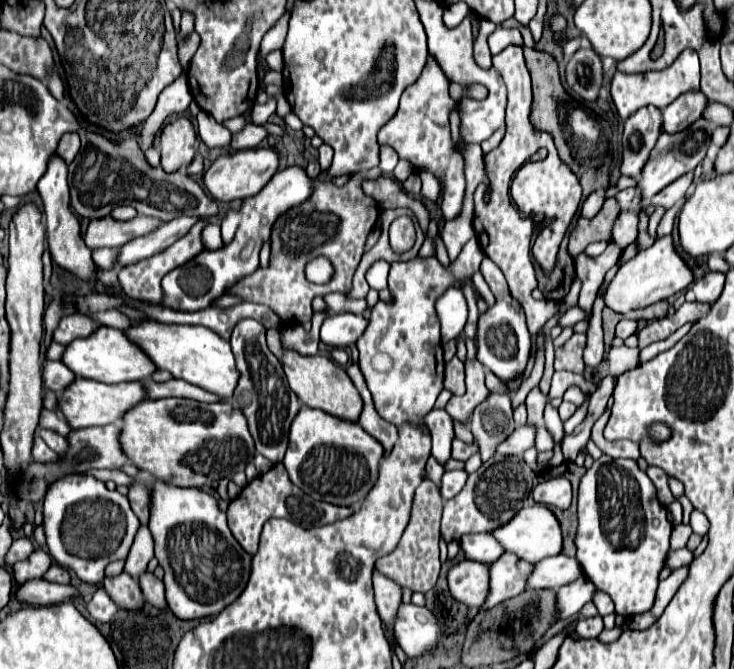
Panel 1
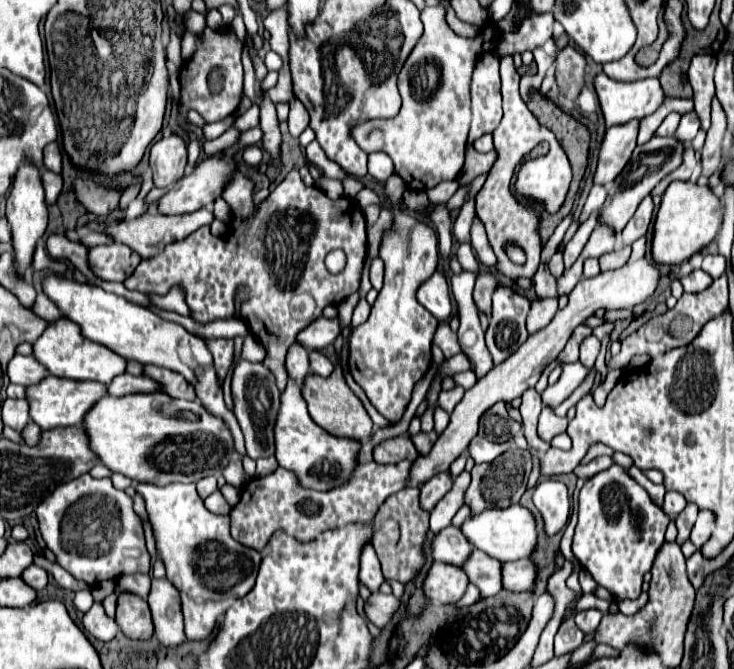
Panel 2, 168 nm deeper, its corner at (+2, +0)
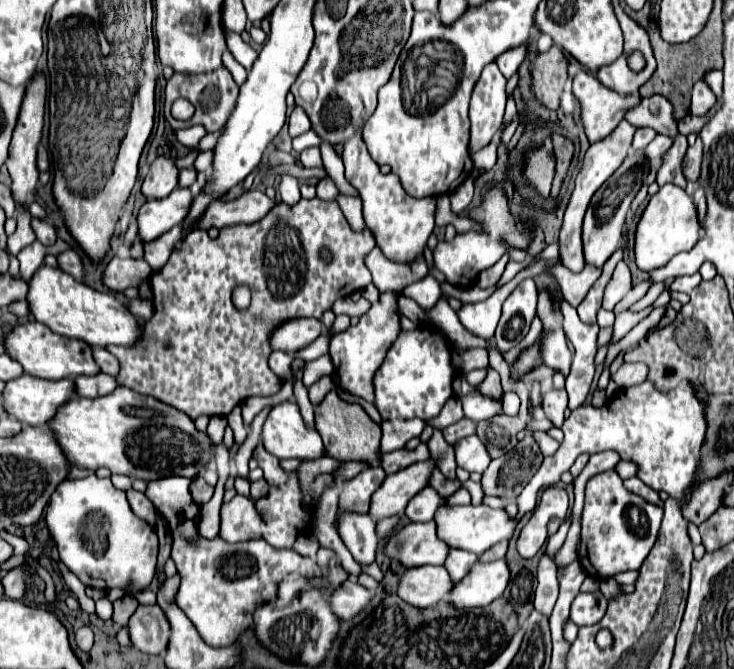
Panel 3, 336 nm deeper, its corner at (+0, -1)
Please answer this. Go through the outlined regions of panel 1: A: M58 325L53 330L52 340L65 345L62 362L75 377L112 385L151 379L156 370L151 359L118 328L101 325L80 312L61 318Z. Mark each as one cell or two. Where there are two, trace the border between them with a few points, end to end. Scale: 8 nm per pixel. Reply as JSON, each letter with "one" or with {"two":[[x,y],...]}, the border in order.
{"A":{"two":[[101,325],[82,337],[75,337],[65,345]]}}

